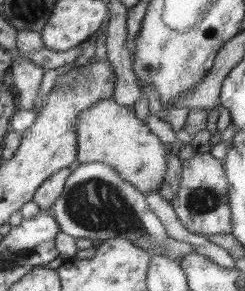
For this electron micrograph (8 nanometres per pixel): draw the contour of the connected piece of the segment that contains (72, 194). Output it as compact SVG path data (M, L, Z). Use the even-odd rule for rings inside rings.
M108 162L80 163L71 171L62 195L49 211L58 221L59 229L74 238L106 241L122 237L148 253L162 254L178 263L184 254L196 252L190 243L177 241L168 235L162 219L151 209L145 195L124 180Z

